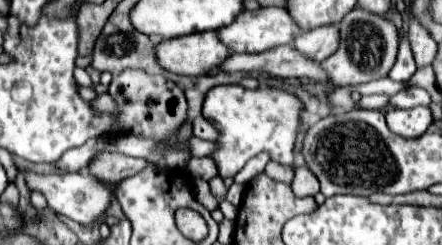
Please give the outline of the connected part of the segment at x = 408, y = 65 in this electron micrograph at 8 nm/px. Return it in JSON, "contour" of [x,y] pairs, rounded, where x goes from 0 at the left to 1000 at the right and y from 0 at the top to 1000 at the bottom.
{"contour":[[[907,167],[903,176],[903,224],[898,249],[889,265],[889,282],[880,290],[880,314],[889,331],[921,331],[934,298],[939,298],[939,249],[934,249],[934,216],[925,192],[925,167]]]}

